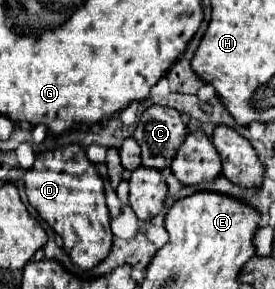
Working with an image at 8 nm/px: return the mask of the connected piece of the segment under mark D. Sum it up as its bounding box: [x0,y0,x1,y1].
[25,144,113,270]

